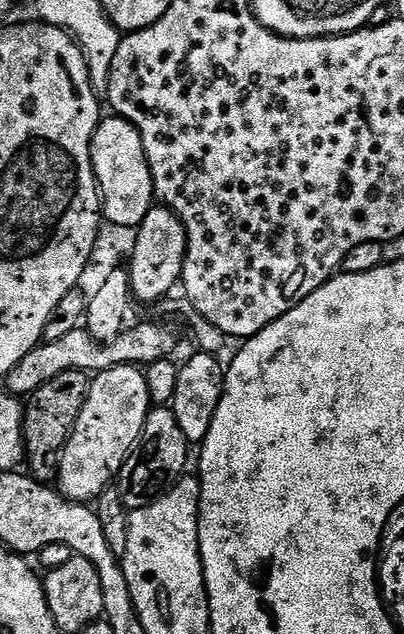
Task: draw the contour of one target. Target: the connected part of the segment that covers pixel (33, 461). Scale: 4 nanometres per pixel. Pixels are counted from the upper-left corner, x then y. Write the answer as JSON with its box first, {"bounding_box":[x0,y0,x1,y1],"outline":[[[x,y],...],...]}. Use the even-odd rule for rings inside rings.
{"bounding_box":[23,371,91,484],"outline":[[[70,371],[61,373],[61,377],[53,377],[49,385],[41,385],[35,394],[26,400],[23,413],[23,446],[25,463],[30,474],[38,483],[50,484],[56,478],[59,457],[63,447],[71,440],[75,422],[81,417],[81,409],[87,400],[91,388],[88,372]]]}

